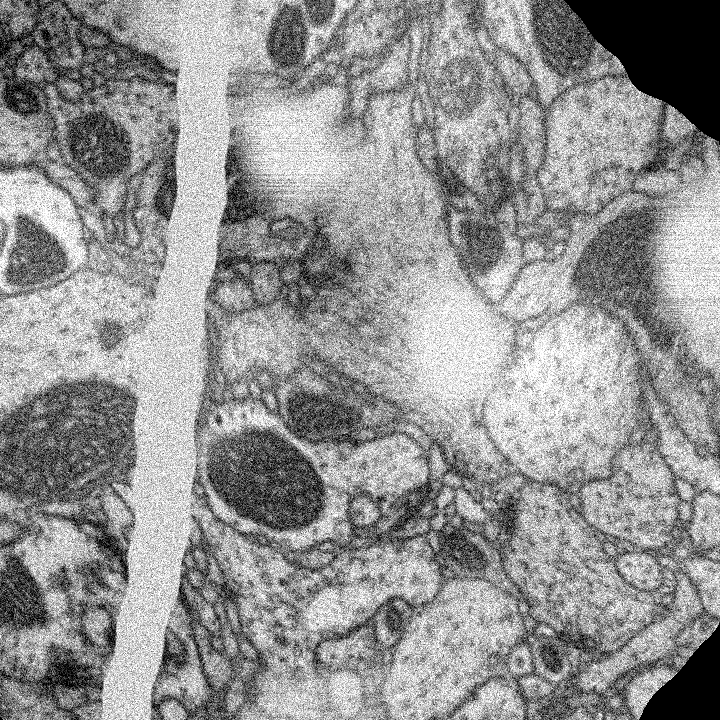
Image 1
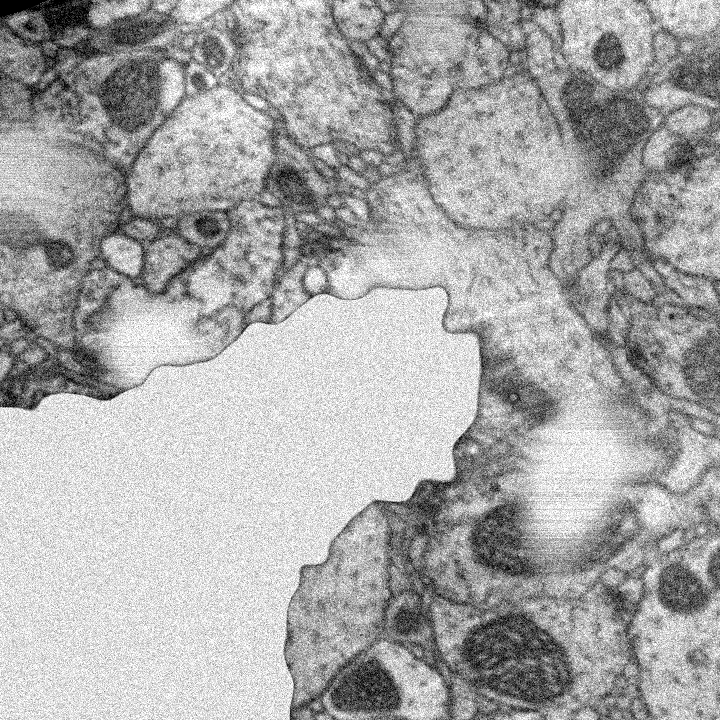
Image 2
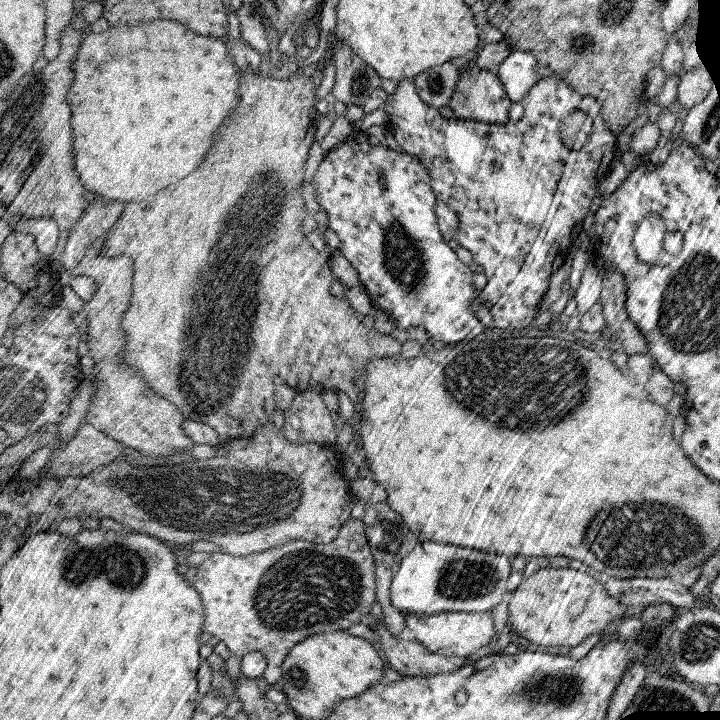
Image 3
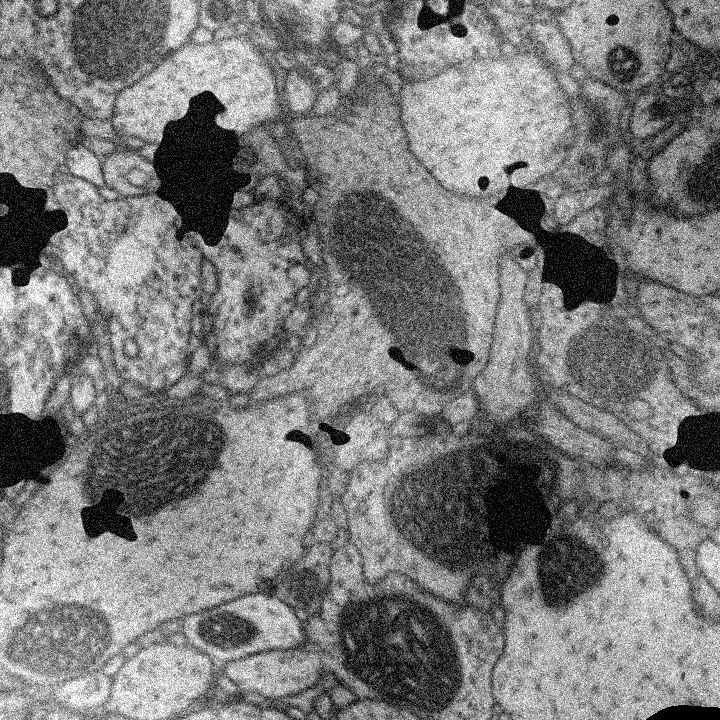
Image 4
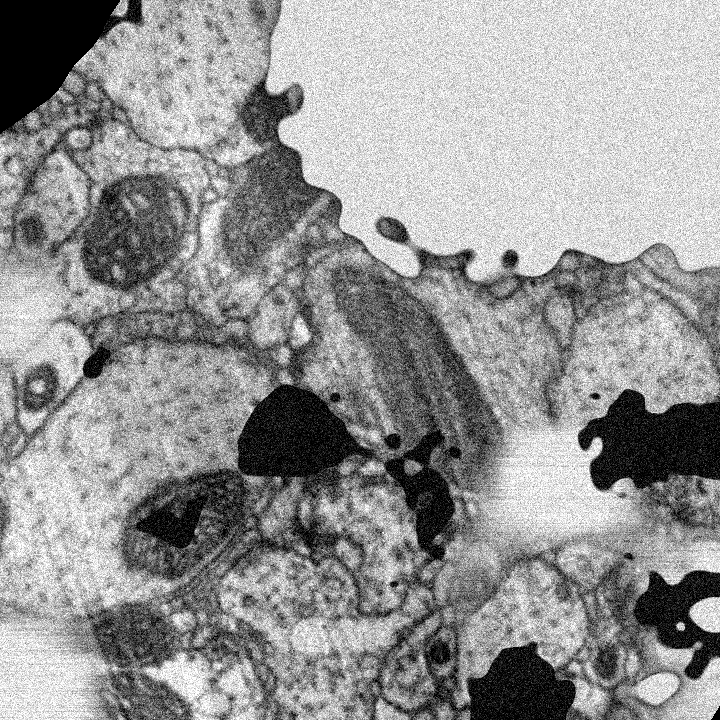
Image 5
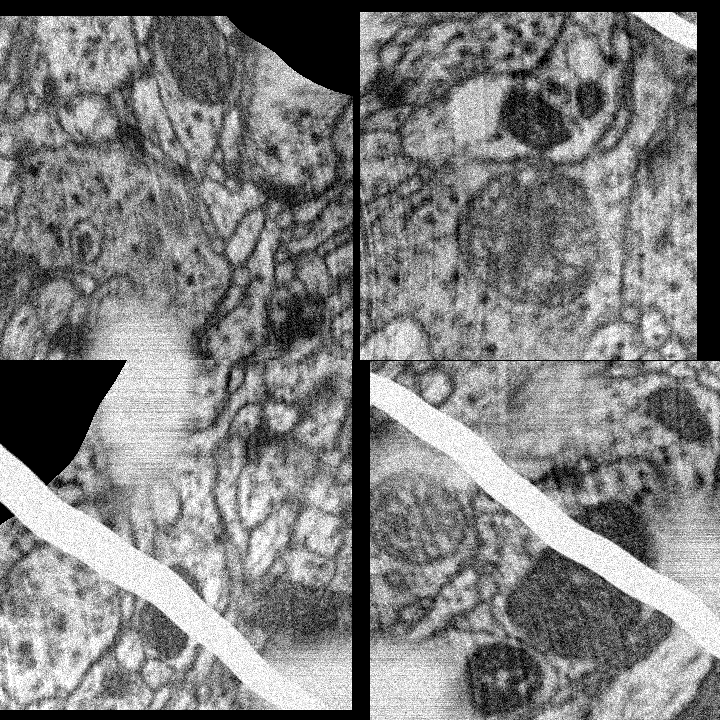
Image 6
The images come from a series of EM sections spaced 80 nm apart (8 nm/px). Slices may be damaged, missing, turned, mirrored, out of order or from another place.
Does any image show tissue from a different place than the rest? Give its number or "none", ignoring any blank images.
6

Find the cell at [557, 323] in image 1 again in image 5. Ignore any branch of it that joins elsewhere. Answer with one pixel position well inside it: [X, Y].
[640, 372]

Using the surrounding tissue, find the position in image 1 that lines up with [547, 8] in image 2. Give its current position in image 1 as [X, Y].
[717, 418]

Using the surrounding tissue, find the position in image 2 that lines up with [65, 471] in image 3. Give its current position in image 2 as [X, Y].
[700, 462]

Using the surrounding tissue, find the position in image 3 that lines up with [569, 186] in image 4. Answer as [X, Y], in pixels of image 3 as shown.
[41, 203]

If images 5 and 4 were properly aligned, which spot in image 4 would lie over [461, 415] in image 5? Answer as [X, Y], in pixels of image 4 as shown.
[395, 233]

